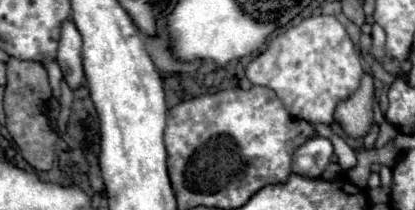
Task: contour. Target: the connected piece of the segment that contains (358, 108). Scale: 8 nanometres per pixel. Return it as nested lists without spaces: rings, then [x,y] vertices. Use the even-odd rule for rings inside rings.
[[[363,76],[359,90],[335,110],[335,122],[351,138],[363,138],[373,124],[373,78]]]

